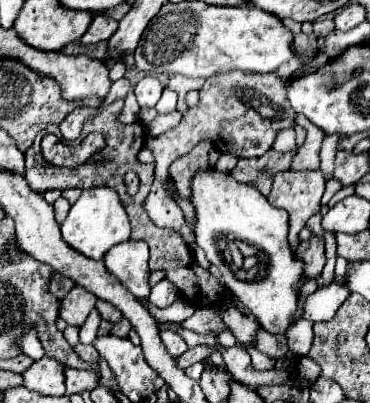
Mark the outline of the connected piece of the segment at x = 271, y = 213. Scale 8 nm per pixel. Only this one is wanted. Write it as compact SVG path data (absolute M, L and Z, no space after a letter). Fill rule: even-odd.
M216 169L196 173L192 181L192 203L196 205L196 243L204 249L208 261L220 269L224 285L238 301L248 307L268 333L286 333L300 301L300 281L304 279L304 261L296 257L288 243L288 215L276 209L254 187L236 183L230 175ZM230 241L244 241L258 247L256 267L238 269L228 249Z

